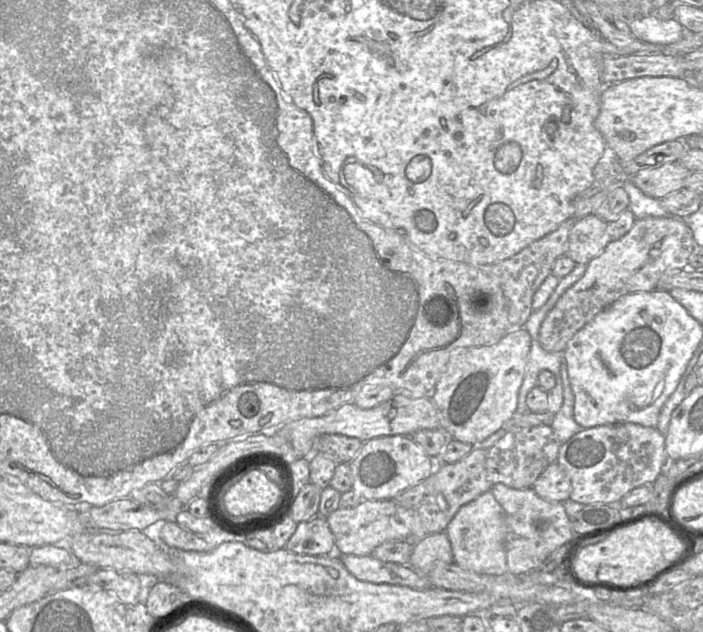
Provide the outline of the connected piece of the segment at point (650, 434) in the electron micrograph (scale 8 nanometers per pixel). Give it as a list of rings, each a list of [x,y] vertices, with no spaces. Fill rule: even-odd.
[[[634,423],[584,428],[561,445],[557,458],[571,480],[572,492],[569,498],[583,505],[617,505],[634,488],[651,485],[668,460],[665,435],[656,427]]]

